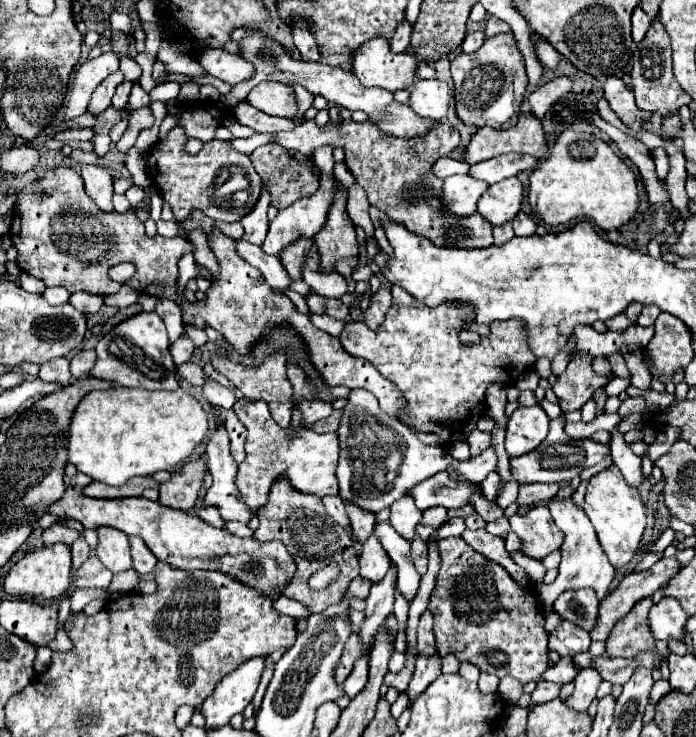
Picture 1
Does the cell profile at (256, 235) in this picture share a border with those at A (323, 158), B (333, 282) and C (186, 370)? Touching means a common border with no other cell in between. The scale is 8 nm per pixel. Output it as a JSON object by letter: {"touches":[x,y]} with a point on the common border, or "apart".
{"A":{"touches":[266,233]},"B":"apart","C":"apart"}

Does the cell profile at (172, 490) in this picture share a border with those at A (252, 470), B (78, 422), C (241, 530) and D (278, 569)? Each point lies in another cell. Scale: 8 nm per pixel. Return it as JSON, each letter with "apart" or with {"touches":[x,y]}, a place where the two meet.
{"A":"apart","B":{"touches":[182,465]},"C":"apart","D":{"touches":[173,507]}}

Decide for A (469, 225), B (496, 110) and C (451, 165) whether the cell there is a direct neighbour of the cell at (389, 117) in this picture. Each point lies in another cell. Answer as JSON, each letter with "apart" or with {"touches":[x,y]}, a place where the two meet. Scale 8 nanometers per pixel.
{"A":{"touches":[402,137]},"B":"apart","C":"apart"}

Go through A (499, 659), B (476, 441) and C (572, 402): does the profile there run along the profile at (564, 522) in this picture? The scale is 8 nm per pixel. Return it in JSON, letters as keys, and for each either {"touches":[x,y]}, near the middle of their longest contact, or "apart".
{"A":{"touches":[537,594]},"B":"apart","C":"apart"}

